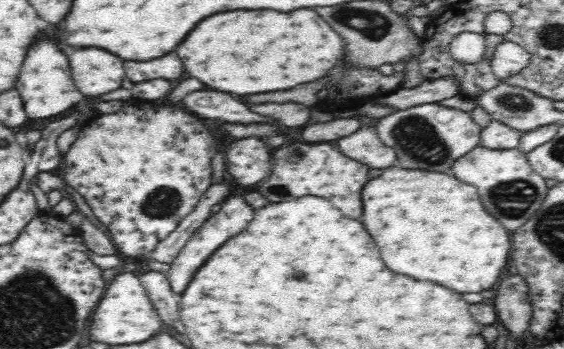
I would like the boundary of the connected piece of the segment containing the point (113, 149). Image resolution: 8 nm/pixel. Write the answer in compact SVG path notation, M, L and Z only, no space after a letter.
M127 101L125 107L119 113L95 117L83 131L79 132L79 137L71 145L71 149L62 155L63 163L65 163L63 179L67 182L67 185L71 185L74 195L85 211L87 211L87 214L110 236L117 251L124 253L125 256L141 259L150 252L153 252L160 241L163 241L172 231L175 231L183 219L201 201L202 195L211 185L211 159L215 157L215 153L217 153L217 143L215 143L215 137L213 137L211 129L201 119L197 119L195 115L183 111L181 107L171 107L171 105L169 107L151 107L145 101Z

